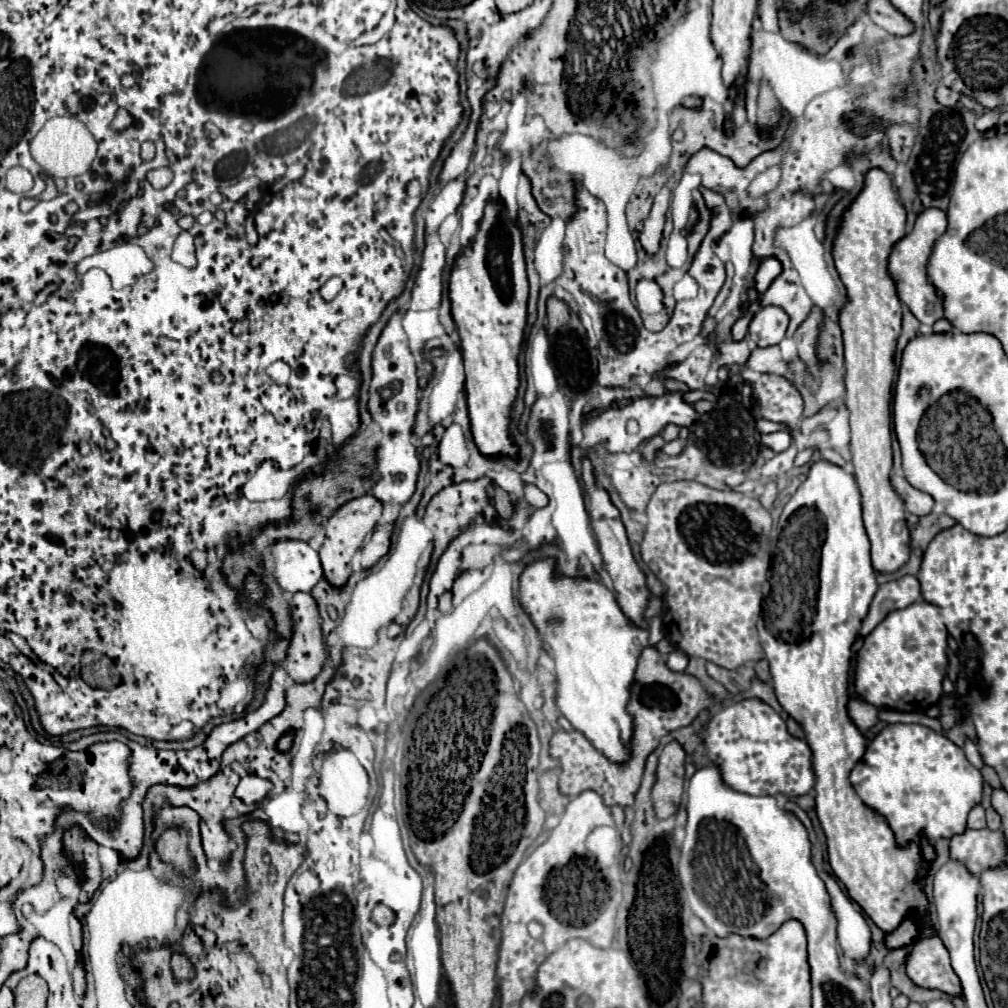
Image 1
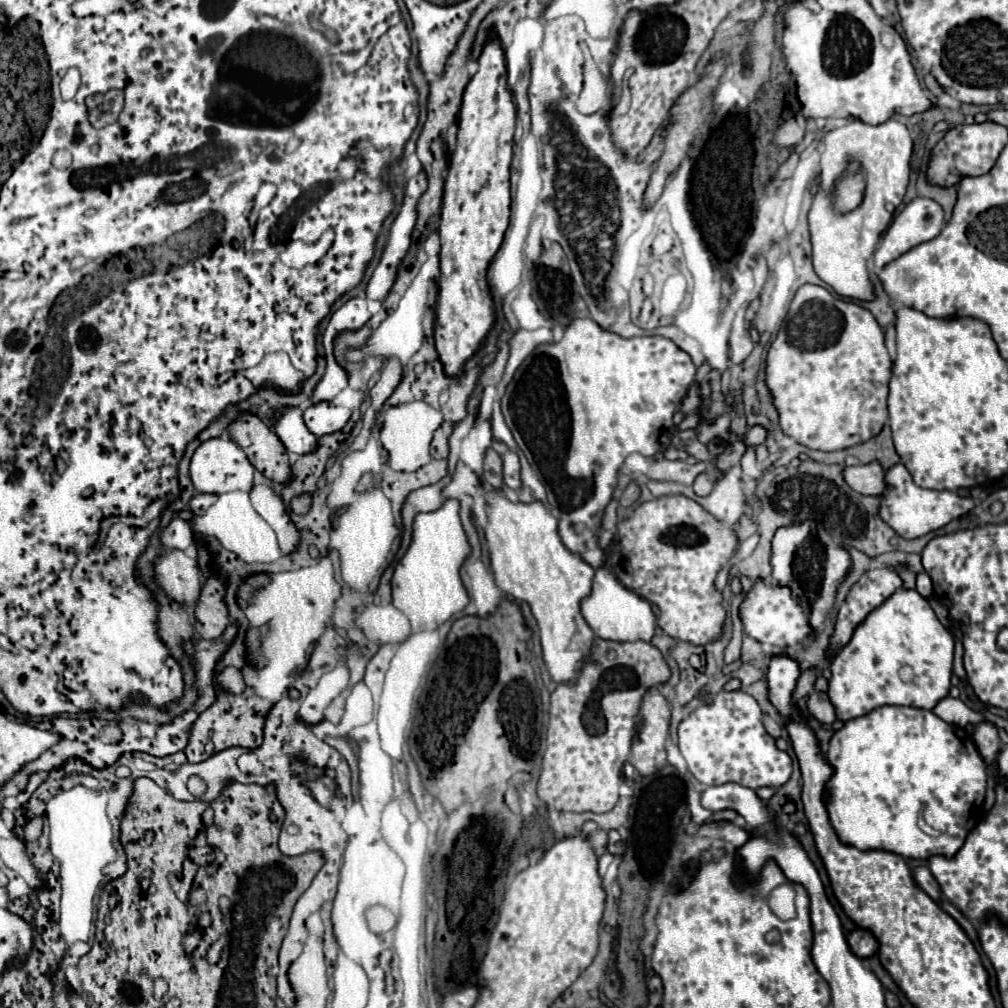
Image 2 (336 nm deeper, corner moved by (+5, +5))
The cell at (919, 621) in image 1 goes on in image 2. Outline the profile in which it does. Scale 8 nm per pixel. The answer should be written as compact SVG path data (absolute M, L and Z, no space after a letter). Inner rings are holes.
M917 590L895 592L895 596L891 596L891 600L885 600L879 608L875 608L875 612L871 612L871 616L867 616L867 620L855 630L851 644L847 644L847 648L843 648L835 656L835 660L831 662L833 676L829 680L827 696L835 708L837 718L847 722L851 718L869 714L871 710L885 706L885 704L933 710L939 700L949 696L953 674L953 646L955 646L953 636L937 620L933 608ZM903 666L913 668L913 680L911 682L903 682L899 678L899 670Z

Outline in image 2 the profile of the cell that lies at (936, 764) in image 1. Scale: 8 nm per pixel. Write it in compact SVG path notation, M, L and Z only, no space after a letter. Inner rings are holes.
M881 706L849 720L831 736L825 760L833 768L825 784L825 806L831 826L843 844L859 850L887 850L913 860L927 860L935 854L951 858L979 822L987 788L985 762L975 748L973 736L965 728L947 724L929 710ZM923 814L927 814L927 822L941 832L939 836L927 836L917 826Z

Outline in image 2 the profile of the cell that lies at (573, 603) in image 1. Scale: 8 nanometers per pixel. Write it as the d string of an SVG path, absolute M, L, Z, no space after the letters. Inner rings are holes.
M489 488L485 492L487 512L487 550L495 584L511 598L523 600L531 606L539 624L543 646L543 660L551 678L559 682L573 682L579 676L581 662L591 654L595 634L579 612L579 602L591 592L595 570L579 554L565 548L557 532L557 518L543 506L543 502L511 502Z

